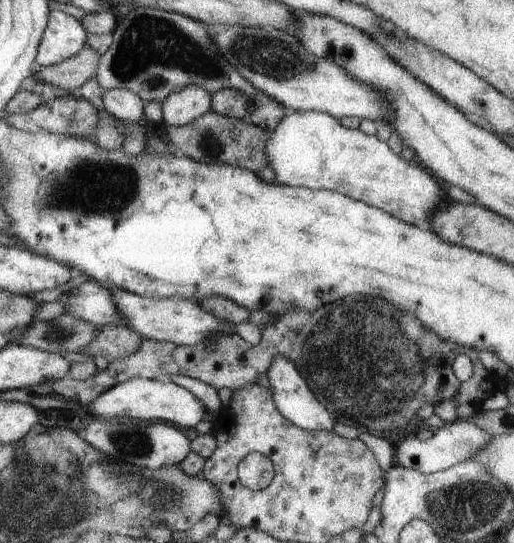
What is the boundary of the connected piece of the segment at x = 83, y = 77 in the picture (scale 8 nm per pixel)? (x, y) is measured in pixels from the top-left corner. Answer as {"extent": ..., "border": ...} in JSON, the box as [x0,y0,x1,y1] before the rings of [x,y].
{"extent":[36,45,100,91],"border":[[[86,45],[81,52],[59,64],[41,67],[36,75],[45,84],[69,91],[71,88],[82,87],[95,78],[100,60],[100,52]]]}

